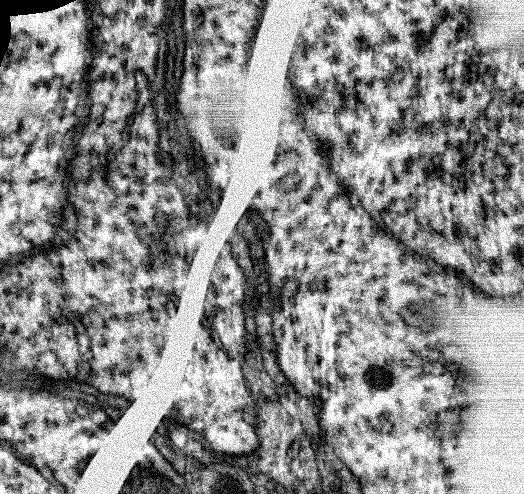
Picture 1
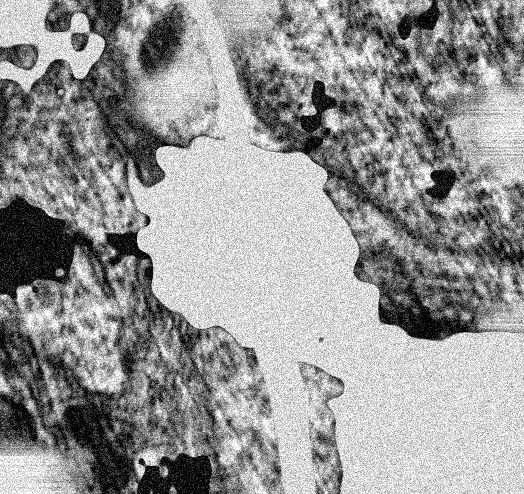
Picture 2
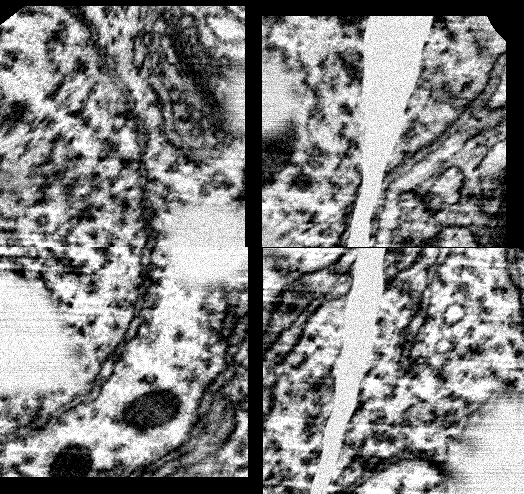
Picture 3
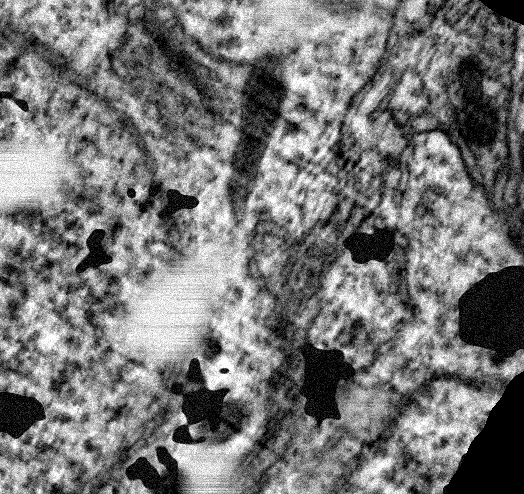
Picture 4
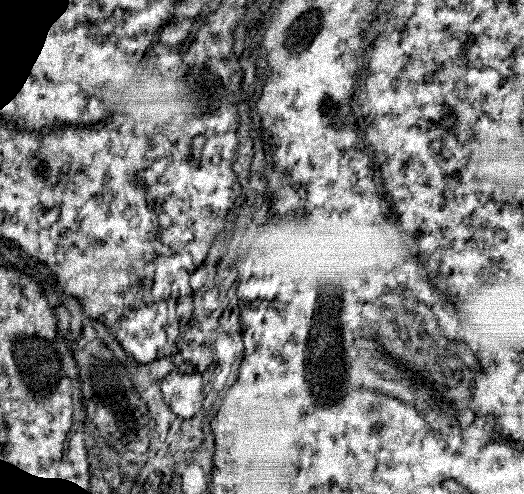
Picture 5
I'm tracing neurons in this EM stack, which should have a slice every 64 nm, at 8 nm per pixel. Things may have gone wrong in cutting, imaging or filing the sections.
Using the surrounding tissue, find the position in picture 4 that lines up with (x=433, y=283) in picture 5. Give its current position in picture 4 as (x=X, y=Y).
(x=142, y=153)

